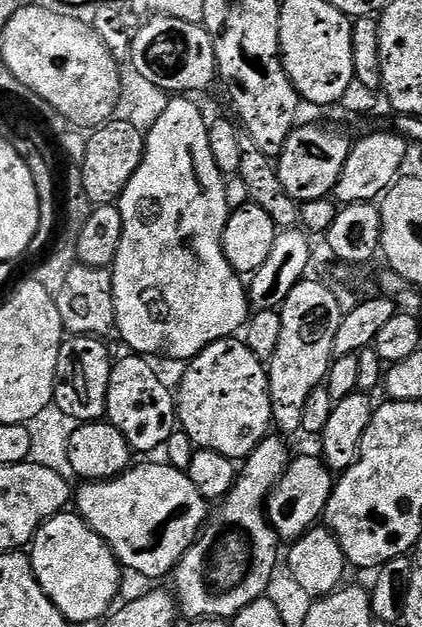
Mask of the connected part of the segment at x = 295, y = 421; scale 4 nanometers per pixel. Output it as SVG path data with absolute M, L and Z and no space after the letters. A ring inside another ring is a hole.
M304 278L300 284L293 286L289 298L285 298L283 307L279 312L281 318L281 342L277 344L277 350L272 354L267 368L267 377L271 387L271 419L274 427L280 433L299 432L303 427L305 408L309 398L315 390L324 387L327 375L336 357L335 343L337 342L337 330L341 330L341 322L345 315L345 309L339 304L336 289L326 288L319 280Z

